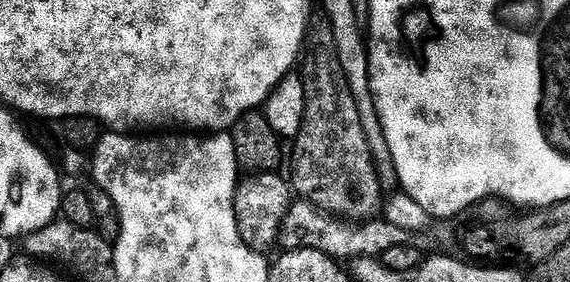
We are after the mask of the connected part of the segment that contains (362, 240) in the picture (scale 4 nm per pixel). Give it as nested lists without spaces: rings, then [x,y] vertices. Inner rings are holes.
[[[293,200],[288,209],[288,214],[282,219],[280,228],[279,248],[284,251],[293,249],[313,249],[322,251],[327,257],[344,263],[347,257],[350,259],[380,259],[386,251],[395,245],[407,245],[410,234],[402,227],[394,227],[387,219],[373,219],[355,227],[350,223],[343,223],[329,217],[321,209],[316,209],[308,201]]]

